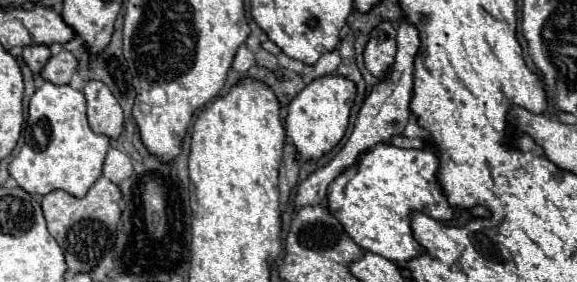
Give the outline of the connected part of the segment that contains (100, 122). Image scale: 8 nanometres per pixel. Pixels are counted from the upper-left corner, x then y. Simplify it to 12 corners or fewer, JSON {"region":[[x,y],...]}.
{"region":[[108,86],[84,88],[88,122],[96,134],[122,132],[122,108]]}

